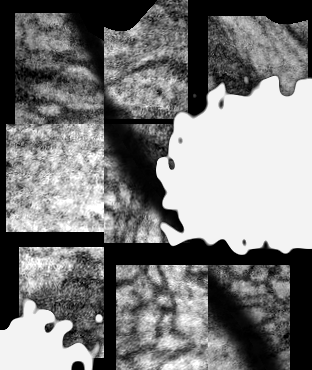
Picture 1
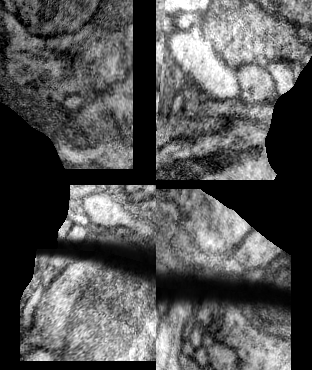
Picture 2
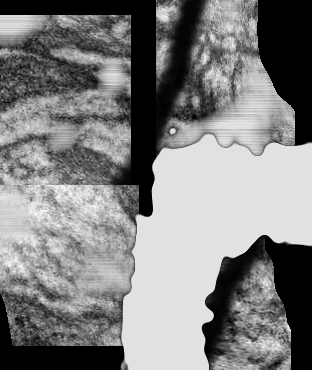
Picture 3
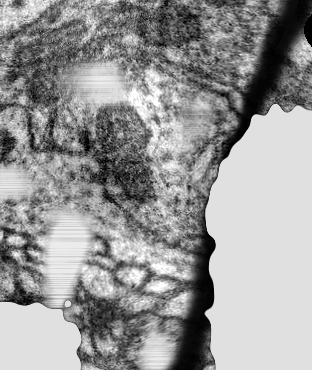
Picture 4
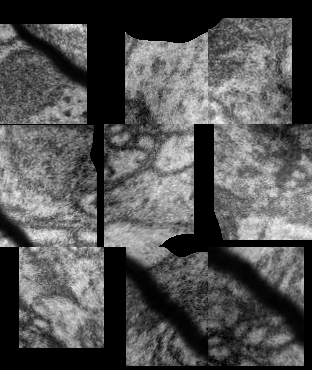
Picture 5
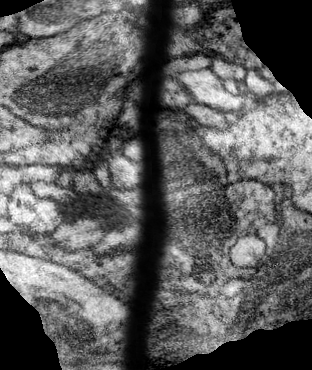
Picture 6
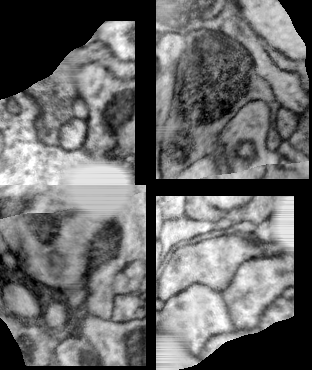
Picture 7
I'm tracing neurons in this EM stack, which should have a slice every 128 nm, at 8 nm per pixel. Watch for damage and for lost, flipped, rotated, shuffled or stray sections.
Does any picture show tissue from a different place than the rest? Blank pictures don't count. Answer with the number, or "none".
7

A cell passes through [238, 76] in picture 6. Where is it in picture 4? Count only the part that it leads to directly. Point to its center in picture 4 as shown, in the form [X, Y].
[32, 285]

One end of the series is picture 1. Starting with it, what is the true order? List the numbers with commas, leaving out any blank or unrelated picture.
1, 2, 6, 4, 5, 3

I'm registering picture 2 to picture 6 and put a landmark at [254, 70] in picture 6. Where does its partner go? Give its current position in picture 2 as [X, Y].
[81, 227]

